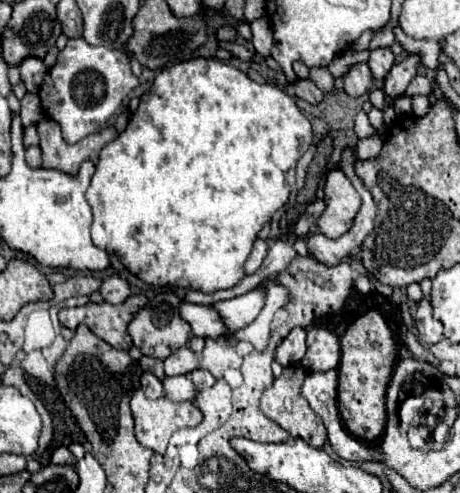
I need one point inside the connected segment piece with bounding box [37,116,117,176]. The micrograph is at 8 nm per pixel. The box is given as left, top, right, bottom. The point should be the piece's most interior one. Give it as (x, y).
(57, 154)

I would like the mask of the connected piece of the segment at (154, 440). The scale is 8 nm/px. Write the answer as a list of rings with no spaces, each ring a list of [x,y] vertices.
[[[137,390],[131,398],[131,410],[133,410],[133,418],[135,418],[135,436],[137,442],[151,448],[155,454],[163,454],[167,450],[169,438],[175,430],[185,428],[185,426],[197,426],[203,420],[203,414],[199,412],[197,406],[193,406],[193,402],[173,402],[169,398],[157,398],[157,400],[149,400],[141,390]]]

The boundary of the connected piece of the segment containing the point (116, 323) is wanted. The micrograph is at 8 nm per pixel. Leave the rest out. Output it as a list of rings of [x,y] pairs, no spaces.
[[[133,294],[121,304],[85,304],[79,308],[63,308],[59,312],[59,322],[71,330],[75,330],[79,324],[89,326],[93,334],[109,342],[113,348],[129,350],[133,346],[131,336],[127,334],[127,326],[133,320],[133,316],[147,304],[147,298],[143,294]]]

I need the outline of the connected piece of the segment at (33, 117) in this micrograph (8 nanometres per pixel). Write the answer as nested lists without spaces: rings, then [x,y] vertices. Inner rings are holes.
[[[25,94],[25,98],[21,100],[21,122],[23,126],[31,126],[41,118],[41,102],[37,94]]]

